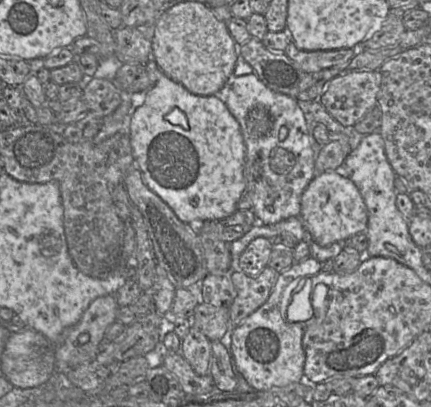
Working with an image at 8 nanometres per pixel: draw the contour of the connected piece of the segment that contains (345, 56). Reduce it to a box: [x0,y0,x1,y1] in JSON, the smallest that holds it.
[285,42,354,73]

